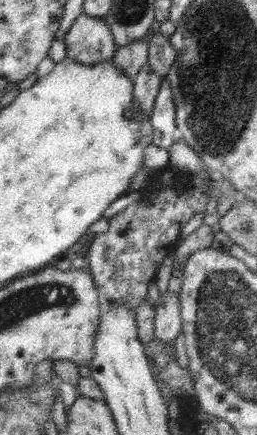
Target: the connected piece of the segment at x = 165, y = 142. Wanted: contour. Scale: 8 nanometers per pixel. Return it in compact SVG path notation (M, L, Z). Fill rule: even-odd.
M164 80L152 115L149 117L153 123L153 144L161 148L170 148L178 137L178 126L176 123L177 107L175 107L175 95L173 95L171 82Z

